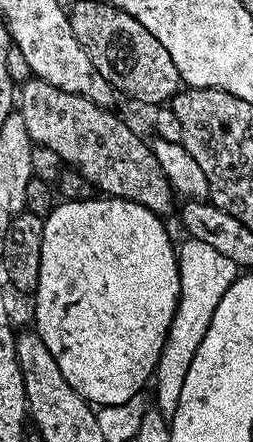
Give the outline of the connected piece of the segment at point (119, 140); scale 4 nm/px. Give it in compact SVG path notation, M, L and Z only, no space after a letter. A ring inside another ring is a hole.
M32 77L21 87L21 114L25 117L25 129L29 129L32 144L53 149L68 168L78 171L104 196L128 199L145 205L145 209L157 216L167 217L171 210L171 214L176 210L176 192L165 177L150 142L146 138L143 140L115 113L77 93L57 89L57 85L49 85L44 79Z

